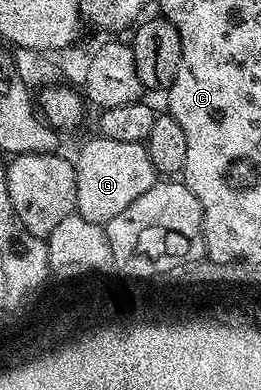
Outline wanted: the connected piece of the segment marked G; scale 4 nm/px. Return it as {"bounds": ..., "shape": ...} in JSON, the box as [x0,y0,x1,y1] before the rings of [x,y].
{"bounds":[73,135,157,226],"shape":[[[95,135],[92,141],[80,147],[79,158],[74,158],[73,164],[77,175],[75,208],[78,216],[101,226],[106,226],[113,215],[121,215],[121,211],[125,211],[133,199],[145,195],[145,191],[149,191],[149,187],[153,187],[157,180],[144,143],[120,143],[117,139]]]}

